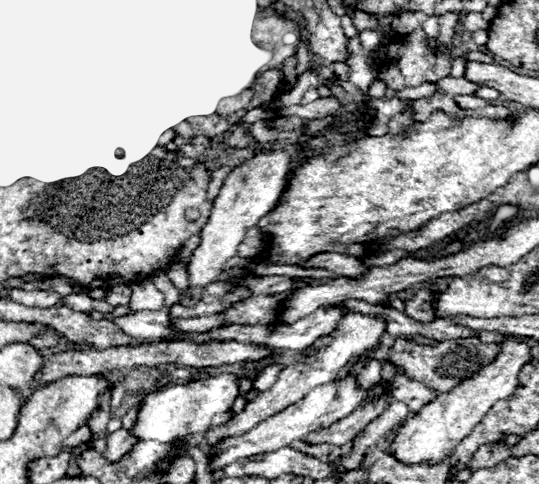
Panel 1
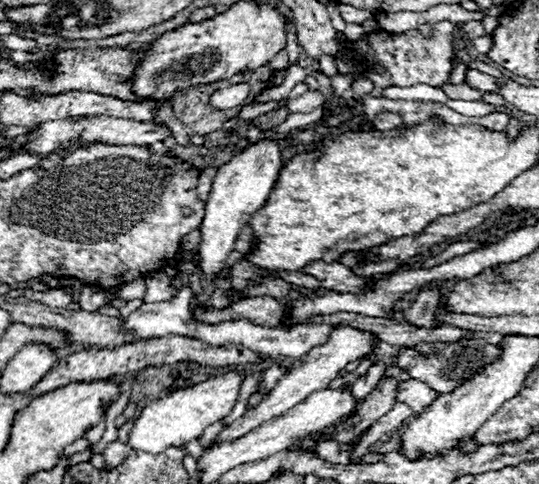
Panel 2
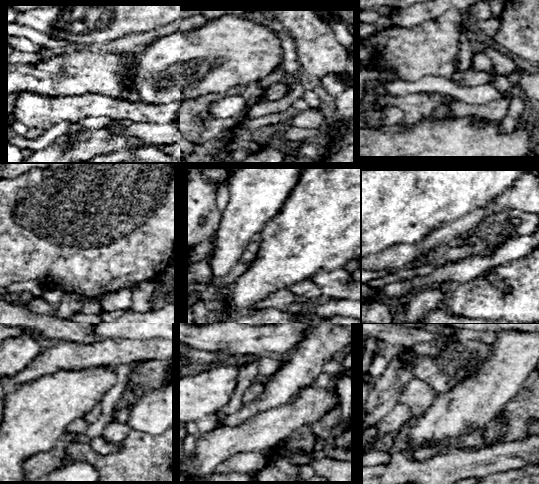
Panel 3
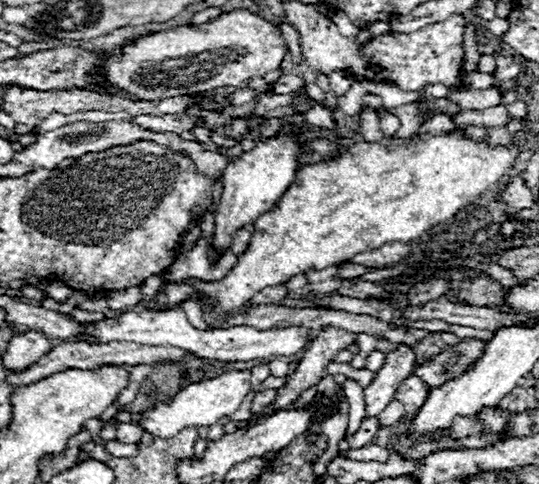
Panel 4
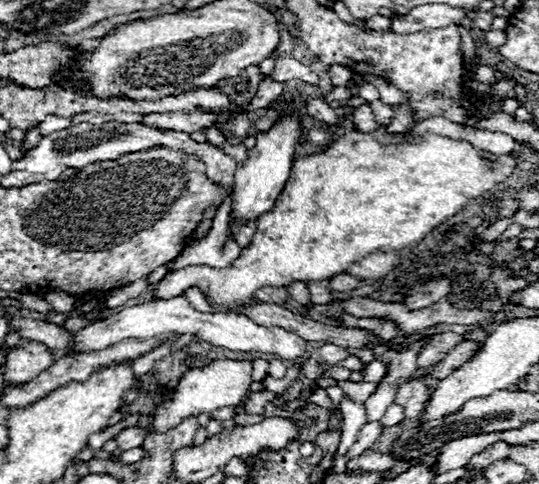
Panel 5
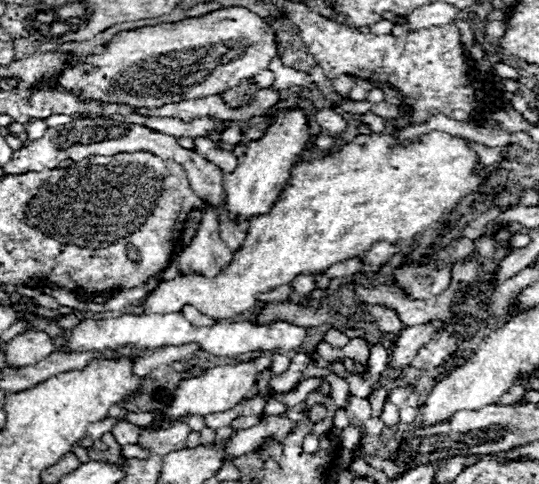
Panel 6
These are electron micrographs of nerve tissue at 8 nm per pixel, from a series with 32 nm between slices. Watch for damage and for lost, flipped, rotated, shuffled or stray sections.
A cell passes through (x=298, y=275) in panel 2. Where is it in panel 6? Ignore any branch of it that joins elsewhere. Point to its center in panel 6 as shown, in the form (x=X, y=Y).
(x=305, y=285)

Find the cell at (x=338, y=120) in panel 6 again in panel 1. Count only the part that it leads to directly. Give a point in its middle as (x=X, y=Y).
(x=321, y=108)

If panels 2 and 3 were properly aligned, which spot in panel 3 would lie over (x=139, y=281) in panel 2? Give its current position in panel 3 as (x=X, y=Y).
(x=126, y=292)

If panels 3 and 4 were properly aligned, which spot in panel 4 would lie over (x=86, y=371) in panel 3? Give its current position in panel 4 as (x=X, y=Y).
(x=96, y=371)

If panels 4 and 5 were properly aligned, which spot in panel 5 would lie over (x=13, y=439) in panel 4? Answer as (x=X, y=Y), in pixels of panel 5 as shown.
(x=11, y=463)

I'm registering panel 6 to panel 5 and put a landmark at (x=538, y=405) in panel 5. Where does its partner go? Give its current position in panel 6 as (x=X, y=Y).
(x=526, y=423)

